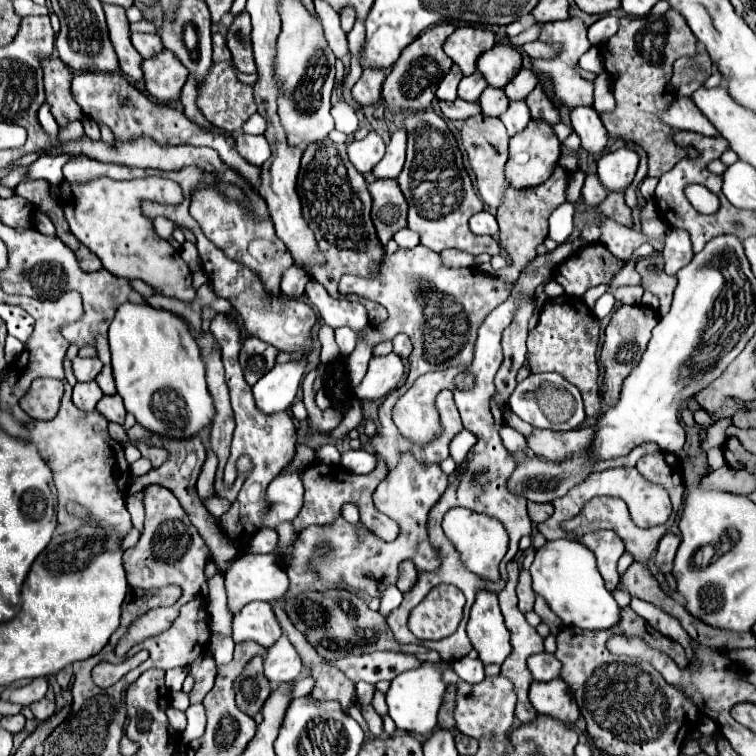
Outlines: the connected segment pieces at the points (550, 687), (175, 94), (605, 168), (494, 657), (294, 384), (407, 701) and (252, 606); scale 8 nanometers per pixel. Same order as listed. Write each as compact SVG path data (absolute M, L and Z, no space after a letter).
M556 678L552 682L544 682L544 684L534 682L530 686L530 702L538 714L552 716L552 718L568 722L568 724L574 724L580 716L580 710L576 706L574 698L570 696L566 682L562 682L560 678Z
M164 50L156 58L148 58L142 62L146 90L160 102L176 102L180 100L182 88L188 78L188 70L182 62L170 52Z
M628 146L618 148L598 158L598 178L602 186L606 186L606 190L624 192L632 184L638 164L640 156L636 154L636 150Z
M478 592L470 610L468 638L478 652L482 664L502 664L510 654L510 632L504 626L504 618L498 608L498 598L492 592Z
M306 358L276 364L268 374L264 374L264 378L260 378L252 386L256 404L264 414L282 412L292 406L300 380L306 374L306 364Z
M422 666L416 670L408 670L398 674L390 682L390 690L386 692L386 702L388 702L388 714L396 722L396 728L414 732L418 736L426 736L436 728L438 722L438 708L442 704L446 684L442 682L440 672L434 666Z
M250 602L234 618L234 642L254 640L264 648L270 648L282 630L272 612L270 602Z

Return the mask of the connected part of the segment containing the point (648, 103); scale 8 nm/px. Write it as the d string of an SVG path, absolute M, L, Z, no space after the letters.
M668 10L666 14L648 14L642 18L620 18L618 32L600 48L604 68L614 76L614 96L616 110L602 114L602 122L608 136L622 140L624 144L638 144L648 154L648 176L660 178L668 172L680 158L696 158L698 152L693 148L678 148L672 142L672 130L660 122L660 112L664 112L674 100L670 90L672 64L680 56L696 54L696 38L686 26L682 14Z

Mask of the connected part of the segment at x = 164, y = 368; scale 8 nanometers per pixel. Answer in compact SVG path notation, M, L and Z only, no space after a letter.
M122 304L110 324L112 370L118 394L140 426L152 434L186 440L212 424L214 406L206 386L200 348L176 314L146 304Z

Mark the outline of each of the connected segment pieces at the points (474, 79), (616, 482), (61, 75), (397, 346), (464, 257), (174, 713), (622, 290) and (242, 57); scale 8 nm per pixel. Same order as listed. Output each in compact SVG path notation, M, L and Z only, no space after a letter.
M476 70L472 76L462 78L462 82L460 82L460 86L458 86L458 96L460 96L462 100L466 100L466 102L478 102L480 94L484 92L486 86L488 86L488 84L486 84L484 76Z
M620 466L620 468L608 468L608 470L602 470L602 472L594 472L588 480L584 480L584 482L578 484L578 486L574 486L564 498L556 498L556 500L552 502L552 504L554 504L554 514L552 514L548 520L544 520L544 522L540 522L540 524L536 526L538 532L540 532L546 540L558 540L558 538L564 538L564 536L576 538L574 534L564 532L558 524L562 524L564 520L580 514L580 510L584 508L584 504L586 504L590 498L602 496L602 494L622 498L622 500L626 502L632 521L641 528L664 524L664 522L668 520L670 512L672 512L670 498L668 498L666 490L664 490L662 486L656 486L656 484L648 482L646 478L642 478L636 468L622 468L622 466Z
M50 58L44 62L44 88L46 88L46 100L52 106L52 116L56 118L58 126L64 128L66 124L74 120L82 120L82 108L74 102L74 96L70 94L72 86L72 70L58 58Z
M406 334L394 336L394 352L396 352L400 358L404 358L404 360L410 356L410 352L412 352L412 342L410 342L410 338L408 338Z
M442 250L440 252L442 264L446 268L470 268L474 266L474 256L462 252L462 250Z
M168 708L166 714L168 714L168 722L170 722L170 726L172 726L174 730L182 732L182 730L186 728L187 719L184 712L176 710L176 708Z
M620 286L620 288L610 288L608 290L618 304L640 304L642 300L642 286Z
M242 12L240 16L234 18L226 42L228 48L232 52L232 60L234 66L244 72L244 74L254 74L256 72L256 64L254 64L254 54L252 54L252 42L250 42L250 16L246 12Z

